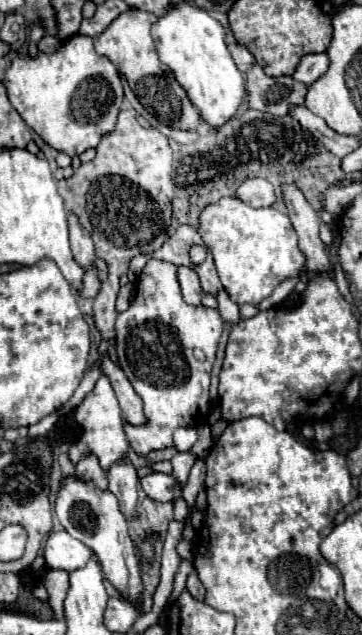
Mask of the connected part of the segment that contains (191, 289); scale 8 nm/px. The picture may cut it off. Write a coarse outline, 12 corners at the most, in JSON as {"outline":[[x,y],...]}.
{"outline":[[177,268],[185,302],[199,306],[203,290],[195,270]]}

